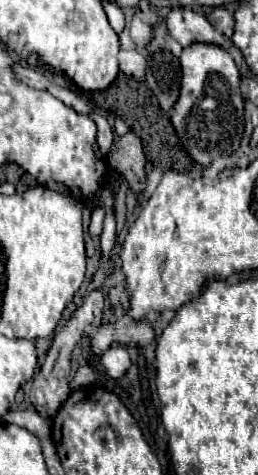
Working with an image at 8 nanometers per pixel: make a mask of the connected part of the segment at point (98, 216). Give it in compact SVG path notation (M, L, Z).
M95 208L95 210L93 210L91 224L89 224L91 236L99 236L99 234L101 234L101 230L103 230L103 216L105 216L105 212L103 212L101 208Z

